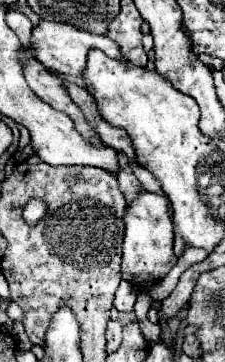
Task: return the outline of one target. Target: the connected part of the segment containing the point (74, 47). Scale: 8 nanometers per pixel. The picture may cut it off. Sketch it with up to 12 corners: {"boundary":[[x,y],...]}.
{"boundary":[[40,20],[32,46],[50,72],[84,74],[88,52],[126,60],[108,36]]}

